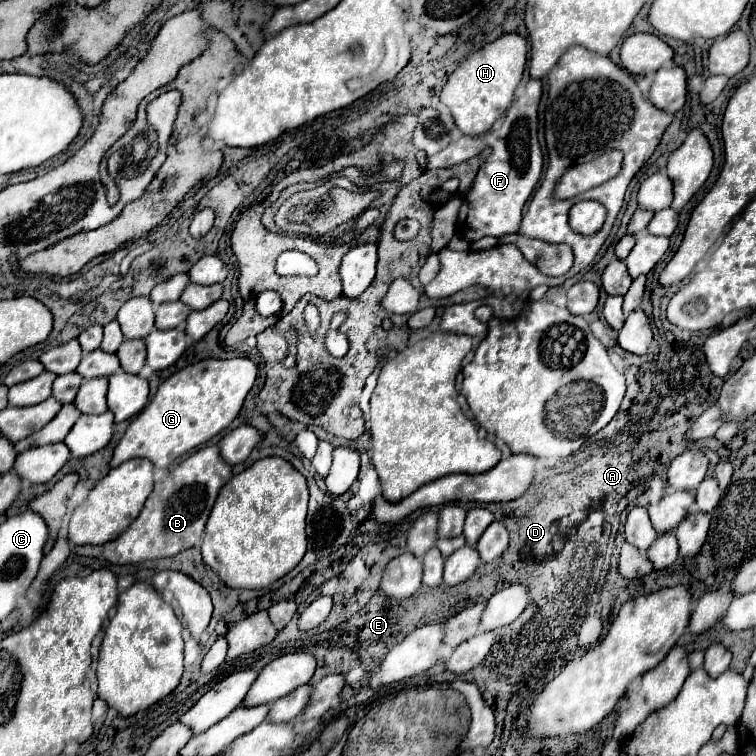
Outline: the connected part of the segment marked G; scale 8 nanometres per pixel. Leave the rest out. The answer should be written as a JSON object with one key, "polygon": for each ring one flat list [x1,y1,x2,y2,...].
{"polygon":[[249,358,231,360,201,360,171,374,155,392,153,400,127,426,117,444,111,468,131,460,149,458,155,468,167,468,181,454,197,448,223,432,239,414,247,392,257,376,257,368]]}

